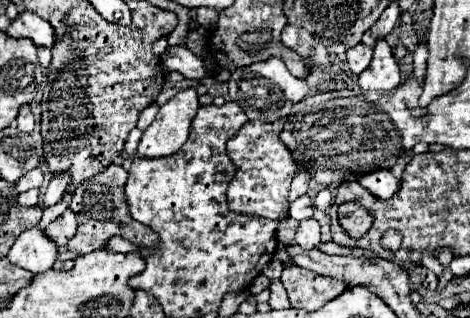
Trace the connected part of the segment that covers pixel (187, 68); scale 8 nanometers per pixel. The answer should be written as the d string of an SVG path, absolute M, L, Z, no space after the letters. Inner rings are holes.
M168 46L162 54L162 66L166 70L178 70L180 74L184 74L186 78L204 78L206 70L204 64L198 56L194 56L186 46Z

